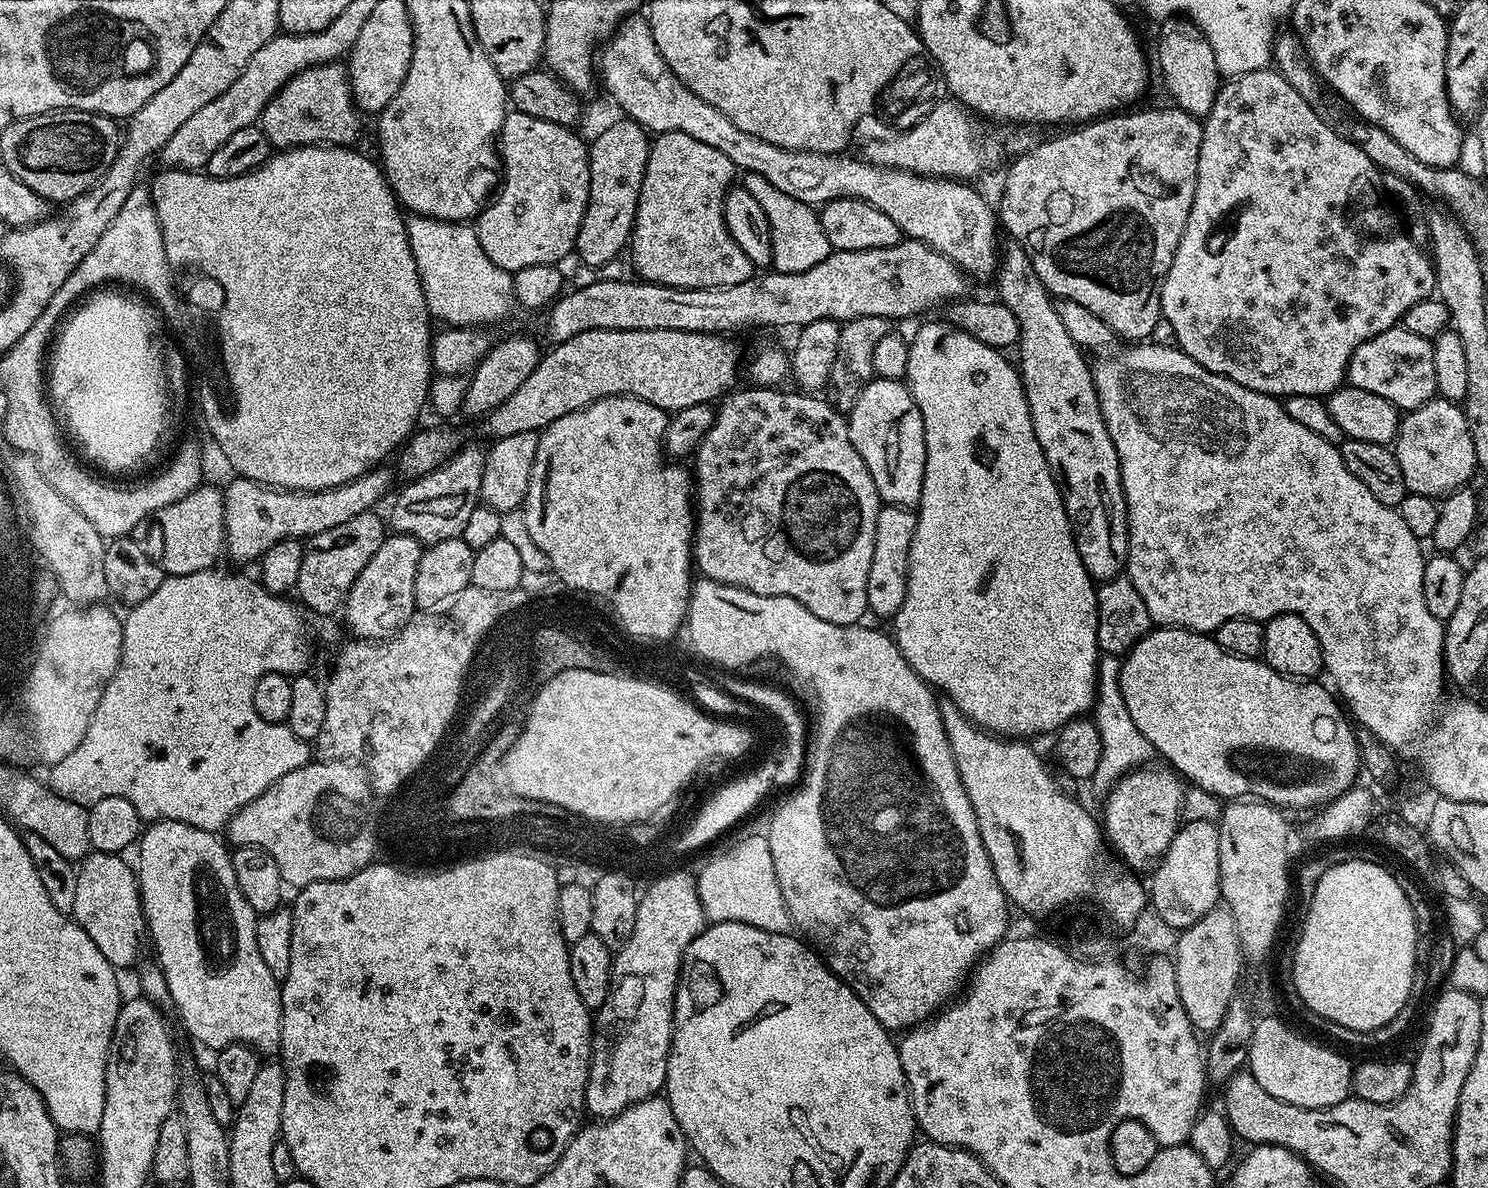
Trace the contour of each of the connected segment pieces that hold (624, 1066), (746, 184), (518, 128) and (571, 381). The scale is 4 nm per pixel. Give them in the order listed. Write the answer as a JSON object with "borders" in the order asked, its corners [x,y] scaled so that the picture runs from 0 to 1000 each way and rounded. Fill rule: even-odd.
{"borders":[[[[452,734],[450,737],[442,738],[435,748],[432,748],[427,770],[427,782],[426,786],[423,786],[423,793],[421,793],[421,796],[413,802],[411,832],[409,834],[407,843],[399,855],[398,892],[395,896],[395,913],[392,922],[394,939],[398,939],[398,941],[415,939],[429,926],[440,923],[443,920],[441,918],[446,916],[449,885],[452,880],[454,831],[457,829],[460,801],[474,780],[472,759],[464,737],[462,738],[460,734]]],[[[499,146],[499,157],[504,162],[512,173],[515,184],[517,184],[517,200],[520,204],[519,226],[528,231],[539,231],[546,224],[550,224],[560,210],[552,194],[549,176],[542,170],[536,170],[536,167],[531,167],[526,160],[521,158],[518,153],[515,153],[512,146]]],[[[346,93],[339,98],[335,121],[339,152],[333,169],[319,183],[321,204],[324,204],[327,217],[341,229],[353,224],[376,223],[376,219],[385,215],[387,198],[395,175],[396,122],[384,107]]],[[[397,278],[391,281],[386,281],[386,285],[383,285],[380,288],[369,292],[364,299],[362,308],[359,311],[359,315],[356,315],[356,318],[353,318],[353,322],[351,322],[351,325],[348,325],[348,328],[345,328],[345,332],[343,332],[343,335],[340,338],[337,338],[337,342],[331,343],[325,354],[325,364],[330,369],[337,370],[341,367],[345,365],[353,365],[354,364],[360,364],[361,365],[369,360],[372,355],[375,355],[375,352],[378,352],[380,348],[383,348],[386,345],[391,345],[394,340],[402,338],[405,335],[410,335],[411,333],[425,333],[431,338],[437,338],[440,342],[442,342],[446,347],[450,348],[456,345],[461,345],[461,342],[469,342],[470,340],[478,340],[483,338],[490,328],[494,327],[495,312],[497,310],[497,300],[495,297],[495,293],[492,290],[489,290],[487,284],[484,281],[477,279],[462,279],[461,278]]]]}

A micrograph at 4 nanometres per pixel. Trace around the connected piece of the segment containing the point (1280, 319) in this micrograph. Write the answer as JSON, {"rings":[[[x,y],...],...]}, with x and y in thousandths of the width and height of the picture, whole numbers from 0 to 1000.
{"rings":[[[851,56],[848,59],[843,59],[840,62],[829,64],[825,69],[821,70],[820,78],[817,80],[816,89],[813,93],[813,96],[808,98],[808,104],[809,112],[808,113],[808,126],[806,127],[805,131],[805,153],[802,160],[802,170],[800,173],[800,184],[797,187],[796,196],[792,204],[792,210],[786,221],[786,227],[782,231],[780,240],[781,269],[786,271],[786,274],[789,274],[789,281],[793,295],[796,296],[800,301],[802,301],[802,305],[805,305],[810,311],[813,311],[816,315],[827,318],[840,328],[847,330],[851,333],[865,335],[872,332],[878,332],[878,333],[892,335],[904,322],[906,316],[906,306],[908,304],[910,296],[913,295],[913,291],[915,291],[915,288],[918,288],[931,278],[939,275],[949,258],[960,252],[963,248],[965,241],[963,220],[959,215],[957,216],[954,213],[956,212],[955,206],[949,202],[946,205],[944,205],[944,202],[938,202],[938,205],[933,205],[933,202],[927,202],[927,205],[919,205],[919,138],[921,133],[915,126],[914,122],[908,121],[905,116],[902,116],[899,111],[894,109],[894,106],[891,106],[891,103],[888,103],[888,99],[886,99],[886,96],[883,96],[880,86],[878,86],[878,82],[875,82],[875,79],[872,79],[872,76],[870,76],[870,72],[867,72],[867,69],[864,69],[864,66],[862,61]]]}

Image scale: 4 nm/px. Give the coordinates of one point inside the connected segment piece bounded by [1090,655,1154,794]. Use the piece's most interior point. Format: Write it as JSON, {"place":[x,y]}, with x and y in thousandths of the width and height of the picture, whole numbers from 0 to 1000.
{"place":[755,630]}

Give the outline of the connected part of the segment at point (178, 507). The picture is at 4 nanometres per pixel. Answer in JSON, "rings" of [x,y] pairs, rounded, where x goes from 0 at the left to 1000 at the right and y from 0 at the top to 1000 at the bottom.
{"rings":[[[140,406],[135,407],[125,419],[114,423],[114,426],[108,428],[108,468],[106,474],[114,485],[139,481],[142,475],[152,465],[151,449],[151,415],[147,410],[142,411]]]}

